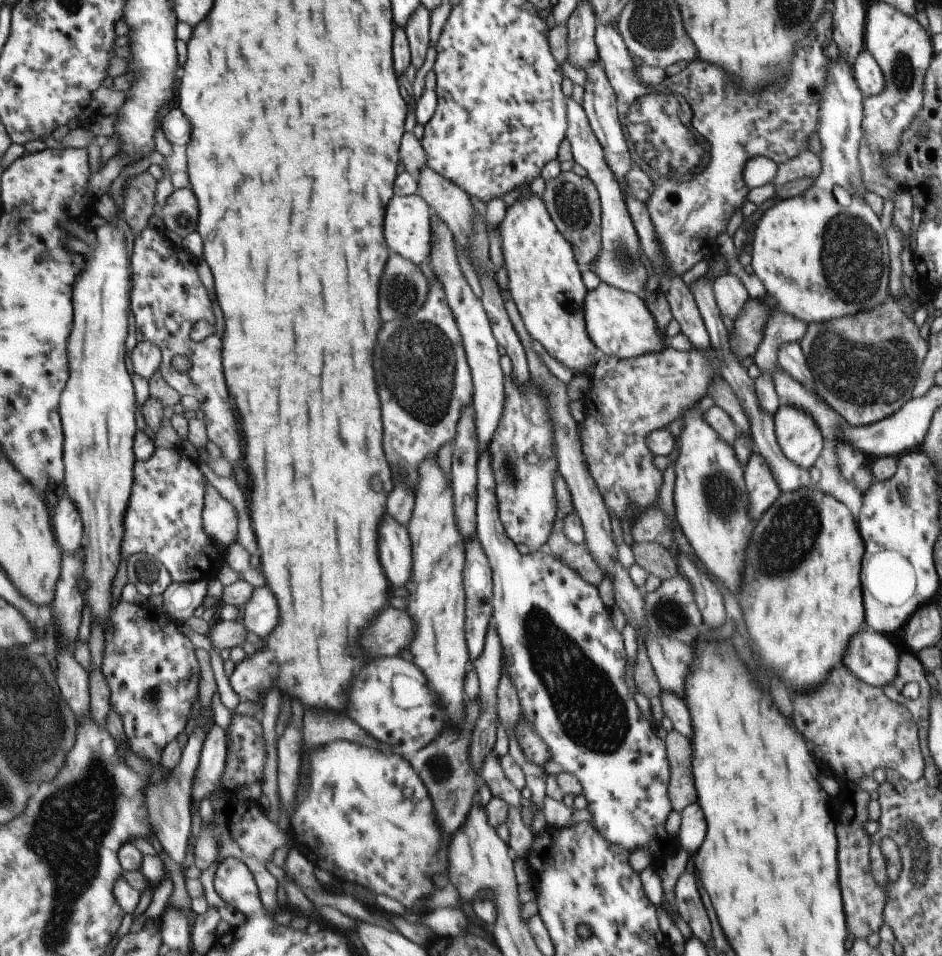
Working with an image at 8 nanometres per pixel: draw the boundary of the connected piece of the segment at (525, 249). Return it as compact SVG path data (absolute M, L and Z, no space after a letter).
M533 194L522 202L515 201L510 208L506 208L505 216L499 224L502 242L502 257L507 270L508 293L511 295L521 320L533 340L537 340L545 352L571 370L591 375L596 363L598 351L587 334L584 323L583 299L586 293L581 280L580 269L573 256L570 244L555 228L553 221L545 210L543 201Z

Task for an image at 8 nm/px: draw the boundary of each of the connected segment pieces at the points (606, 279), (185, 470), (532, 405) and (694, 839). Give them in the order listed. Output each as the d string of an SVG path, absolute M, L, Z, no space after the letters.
M569 97L565 101L566 135L572 160L586 172L586 177L595 186L600 202L600 249L596 259L589 264L601 283L641 296L647 282L647 270L641 260L638 236L628 215L622 190L605 164L603 151L589 126L584 110Z
M174 445L171 448L156 448L152 456L144 461L134 461L132 466L132 481L133 484L130 488L130 495L128 498L128 505L126 506L125 516L124 516L124 533L122 534L122 543L120 544L120 560L127 558L129 555L135 553L145 553L154 556L155 559L159 560L161 564L167 569L170 579L173 583L190 583L193 581L198 581L203 579L207 582L209 578L216 579L217 571L223 562L225 562L224 554L226 555L227 548L224 547L224 553L217 549L217 543L212 539L202 527L202 508L204 505L204 494L206 480L205 476L202 474L202 466L198 461L192 461L182 450L181 446Z
M508 376L504 377L502 385L504 386L502 413L487 446L490 467L495 479L496 507L499 520L509 540L515 544L525 544L530 553L545 547L555 517L553 483L557 473L557 461L552 445L552 428L540 391L530 382L530 378L527 385L519 385Z
M692 802L680 812L680 829L677 838L681 840L680 848L693 856L705 836L705 818L701 808Z

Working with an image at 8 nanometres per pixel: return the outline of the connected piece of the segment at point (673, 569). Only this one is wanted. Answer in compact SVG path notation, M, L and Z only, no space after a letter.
M633 542L630 545L634 562L647 574L657 576L660 581L673 578L678 574L674 550L666 549L659 543Z

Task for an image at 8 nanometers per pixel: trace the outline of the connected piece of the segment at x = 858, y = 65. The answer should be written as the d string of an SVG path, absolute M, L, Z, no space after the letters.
M865 49L856 56L852 69L852 77L864 99L877 96L884 89L882 70Z

